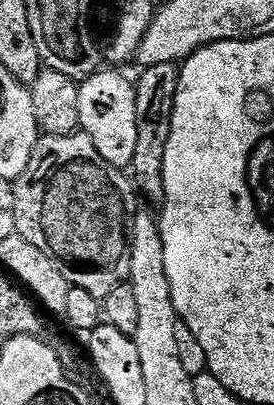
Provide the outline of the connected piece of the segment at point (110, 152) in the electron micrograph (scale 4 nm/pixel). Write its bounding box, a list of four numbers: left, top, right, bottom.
[79,69,137,170]

